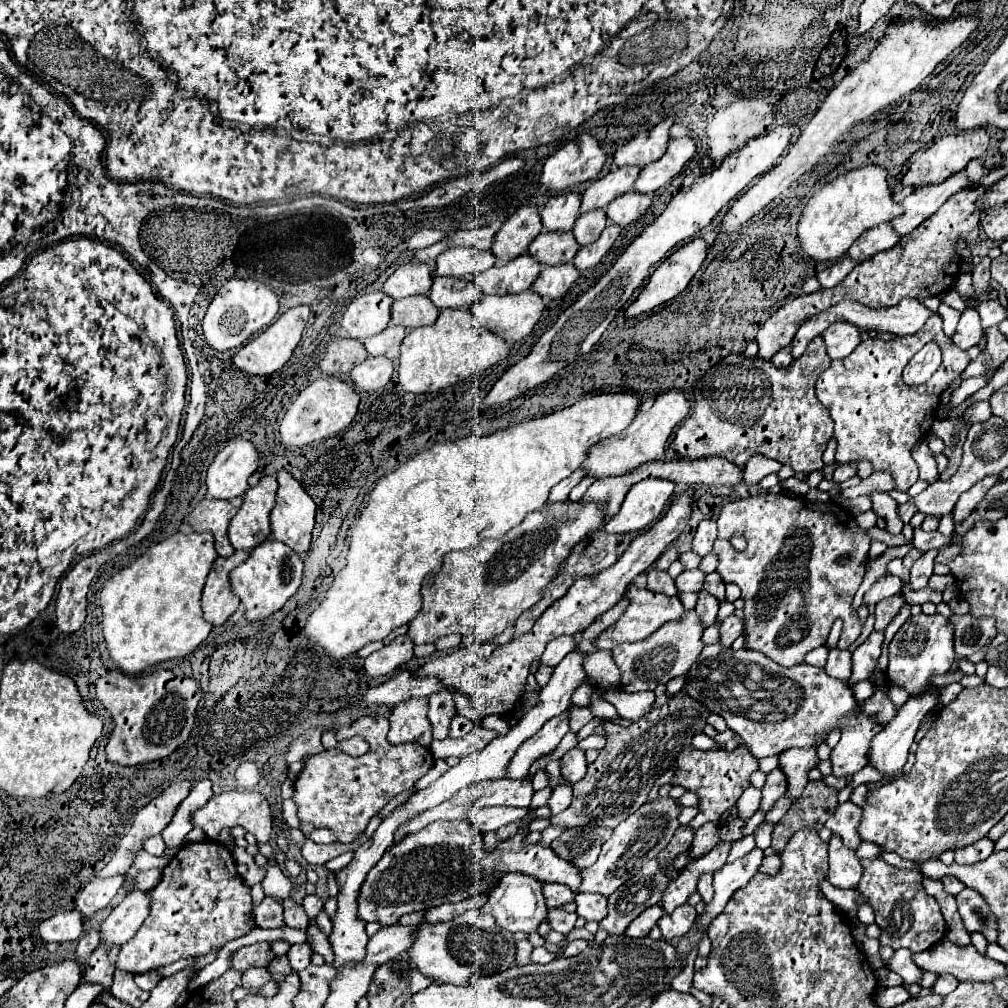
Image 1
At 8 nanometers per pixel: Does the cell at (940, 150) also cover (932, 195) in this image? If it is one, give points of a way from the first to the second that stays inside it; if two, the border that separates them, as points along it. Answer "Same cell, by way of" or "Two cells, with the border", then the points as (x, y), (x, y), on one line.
Two cells, with the border (915, 189), (922, 189), (922, 186), (937, 185), (938, 182), (945, 182), (946, 178), (953, 177), (954, 174), (957, 174), (960, 170), (965, 169)

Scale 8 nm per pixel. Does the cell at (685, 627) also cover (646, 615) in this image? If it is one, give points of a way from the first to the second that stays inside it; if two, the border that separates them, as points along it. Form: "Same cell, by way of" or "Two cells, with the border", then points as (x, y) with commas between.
Two cells, with the border (614, 652), (615, 647), (622, 645), (624, 642), (645, 640), (666, 622), (680, 620), (685, 614), (685, 610)

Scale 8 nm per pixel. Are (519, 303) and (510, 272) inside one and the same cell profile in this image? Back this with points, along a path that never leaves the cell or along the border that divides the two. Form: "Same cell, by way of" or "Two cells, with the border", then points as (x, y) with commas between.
Two cells, with the border (481, 295), (514, 295), (532, 289)

